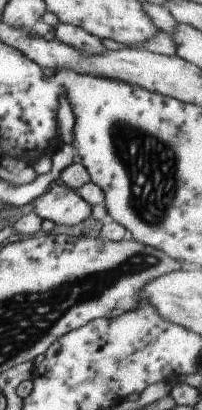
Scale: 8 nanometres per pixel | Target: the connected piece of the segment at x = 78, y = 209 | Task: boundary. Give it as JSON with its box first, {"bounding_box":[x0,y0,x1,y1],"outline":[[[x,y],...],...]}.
{"bounding_box":[27,182,90,226],"outline":[[[57,182],[28,203],[27,210],[36,213],[42,220],[49,219],[67,226],[86,219],[90,213],[90,205],[75,190]]]}

